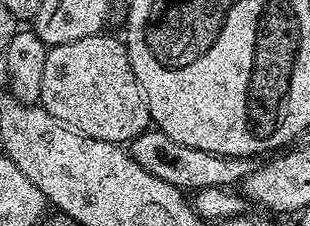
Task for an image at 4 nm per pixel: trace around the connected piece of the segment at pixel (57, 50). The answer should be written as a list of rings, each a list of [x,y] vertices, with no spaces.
[[[107,36],[86,37],[73,43],[61,43],[48,48],[45,71],[41,71],[39,105],[46,113],[53,115],[53,119],[71,129],[76,129],[81,135],[102,141],[129,143],[137,135],[147,132],[152,124],[151,112],[143,88],[133,75],[126,44],[120,38],[118,41],[115,37]]]

